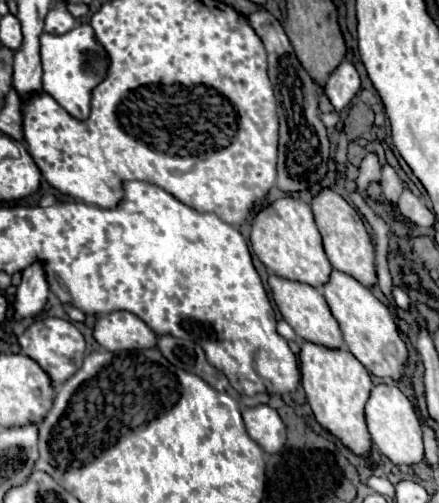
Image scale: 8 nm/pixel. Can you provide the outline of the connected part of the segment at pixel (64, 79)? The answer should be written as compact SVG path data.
M80 24L66 34L40 36L40 56L42 56L42 88L74 118L84 120L90 112L90 94L96 84L100 84L108 70L108 58L102 46L96 42L94 32L88 24Z

